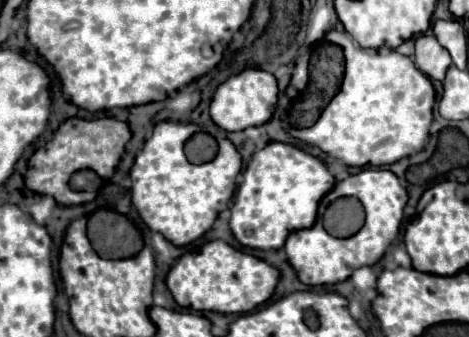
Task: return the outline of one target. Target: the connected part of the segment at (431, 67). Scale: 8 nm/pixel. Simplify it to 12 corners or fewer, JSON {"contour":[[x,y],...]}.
{"contour":[[435,36],[415,40],[415,66],[443,80],[451,56]]}

